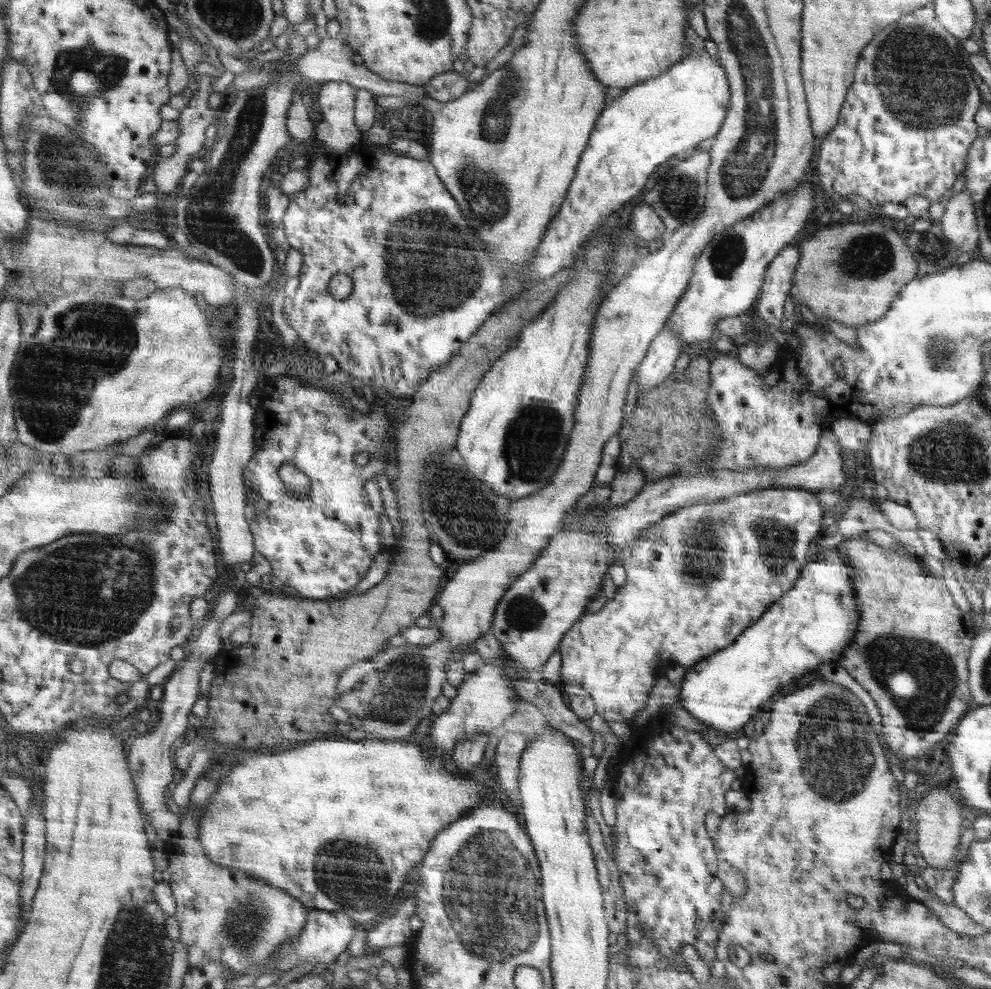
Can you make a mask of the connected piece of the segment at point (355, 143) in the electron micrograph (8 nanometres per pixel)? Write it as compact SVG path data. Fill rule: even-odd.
M327 82L317 98L315 108L323 114L323 124L317 126L315 140L323 150L339 152L339 154L351 154L355 148L361 148L361 130L357 126L357 94L361 88L349 84L349 82Z

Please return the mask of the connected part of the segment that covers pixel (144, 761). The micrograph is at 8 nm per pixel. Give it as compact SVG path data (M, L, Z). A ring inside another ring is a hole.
M223 590L219 594L217 608L213 610L213 616L205 620L205 626L201 628L201 634L197 636L197 640L189 642L185 662L179 666L179 670L165 684L163 698L161 698L161 720L151 724L151 726L147 726L145 734L133 742L131 752L129 752L131 772L133 772L133 780L135 780L137 788L139 788L145 820L153 822L159 838L163 838L163 840L169 840L175 832L179 832L181 822L183 822L183 816L177 816L177 814L169 812L169 808L165 804L165 796L171 790L169 784L175 784L175 770L177 770L175 764L173 764L171 746L175 744L175 740L179 740L181 736L185 736L185 732L191 730L189 714L193 714L193 708L201 698L201 672L203 672L203 668L207 664L215 662L221 652L225 652L223 636L219 634L221 624L223 624L223 620L227 616L239 612L239 608L241 608L241 602L239 602L235 590Z

